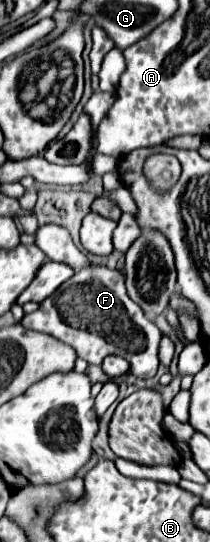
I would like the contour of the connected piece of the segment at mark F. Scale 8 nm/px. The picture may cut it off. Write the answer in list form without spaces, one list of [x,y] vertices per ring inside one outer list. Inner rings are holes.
[[[90,265],[90,269],[82,269],[74,273],[62,287],[58,287],[46,301],[40,303],[40,307],[34,313],[24,315],[22,325],[26,329],[34,329],[40,333],[48,333],[56,337],[62,343],[68,343],[76,349],[78,357],[84,359],[90,365],[102,365],[102,359],[106,355],[118,355],[124,357],[130,363],[130,371],[136,377],[148,379],[156,375],[156,369],[160,365],[158,361],[158,343],[160,343],[160,329],[144,315],[144,311],[128,297],[124,287],[124,275],[120,271],[112,271],[104,265]]]

